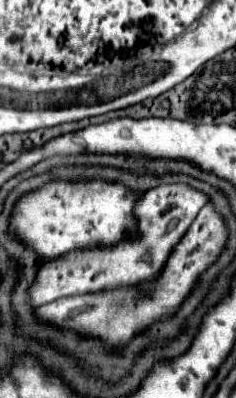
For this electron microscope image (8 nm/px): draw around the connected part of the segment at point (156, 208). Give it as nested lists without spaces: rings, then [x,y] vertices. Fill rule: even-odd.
[[[160,184],[152,188],[142,198],[142,204],[138,204],[138,220],[142,220],[142,232],[146,232],[146,240],[134,240],[134,244],[122,244],[122,248],[116,248],[114,252],[90,252],[90,256],[66,256],[66,260],[60,260],[58,264],[46,264],[46,268],[38,270],[34,284],[28,290],[28,306],[36,310],[44,304],[50,304],[54,300],[68,298],[68,296],[112,292],[118,288],[138,288],[142,284],[148,284],[150,280],[158,278],[164,272],[170,254],[174,252],[182,236],[188,232],[190,224],[194,222],[202,206],[206,206],[208,202],[210,198],[202,190],[196,190],[188,184]]]

